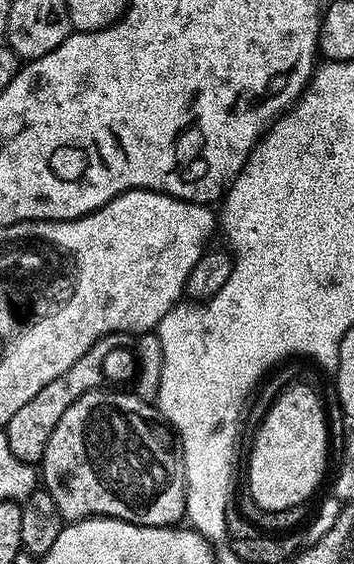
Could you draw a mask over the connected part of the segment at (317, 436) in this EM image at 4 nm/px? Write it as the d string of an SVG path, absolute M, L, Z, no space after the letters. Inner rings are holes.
M290 386L270 407L266 410L266 415L262 418L262 423L258 426L258 431L254 434L254 447L250 450L250 471L247 472L246 478L250 481L248 492L252 500L260 508L269 510L283 510L309 503L309 498L318 490L318 485L322 482L322 477L326 474L326 410L322 407L322 402L318 399L318 394L310 386Z

